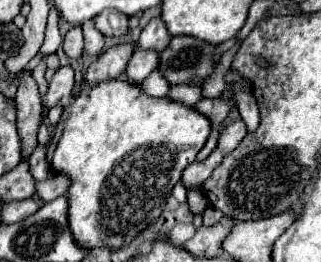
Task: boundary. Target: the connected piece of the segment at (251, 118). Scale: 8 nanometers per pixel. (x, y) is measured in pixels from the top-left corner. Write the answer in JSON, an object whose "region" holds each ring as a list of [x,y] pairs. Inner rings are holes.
{"region":[[[234,89],[234,95],[238,99],[238,111],[240,111],[242,121],[246,123],[248,133],[254,133],[258,123],[260,123],[260,113],[258,113],[258,105],[256,105],[254,95],[252,93],[242,93],[238,89]]]}

